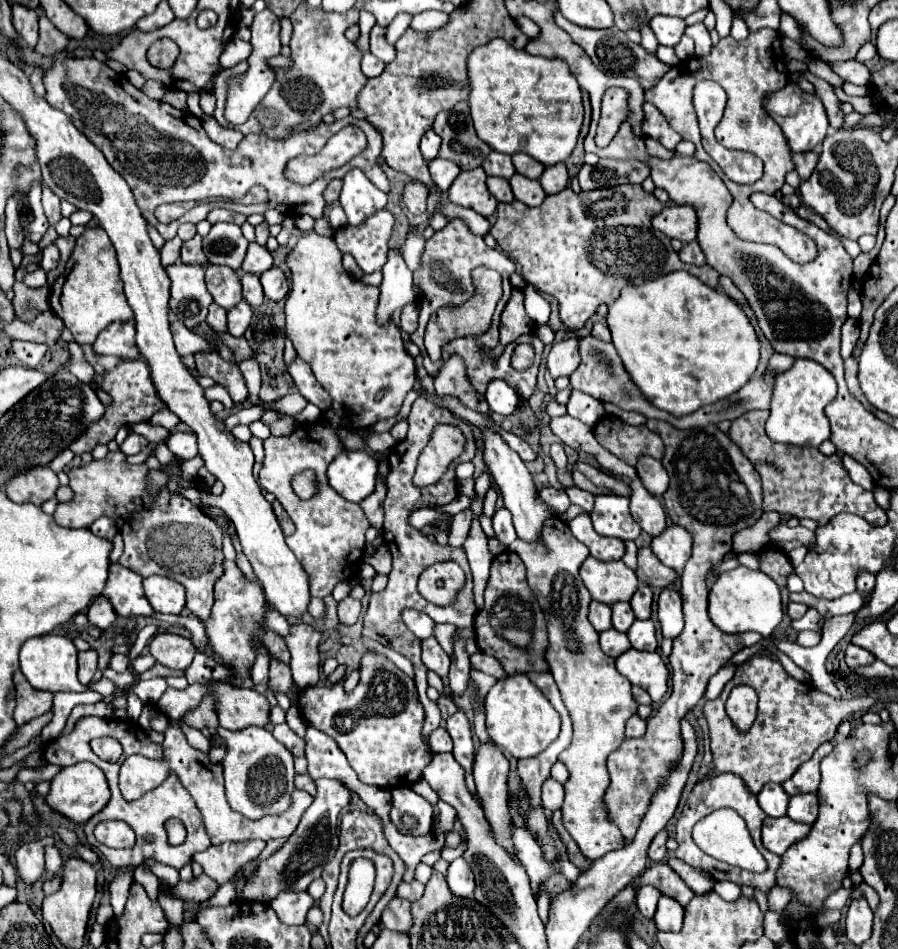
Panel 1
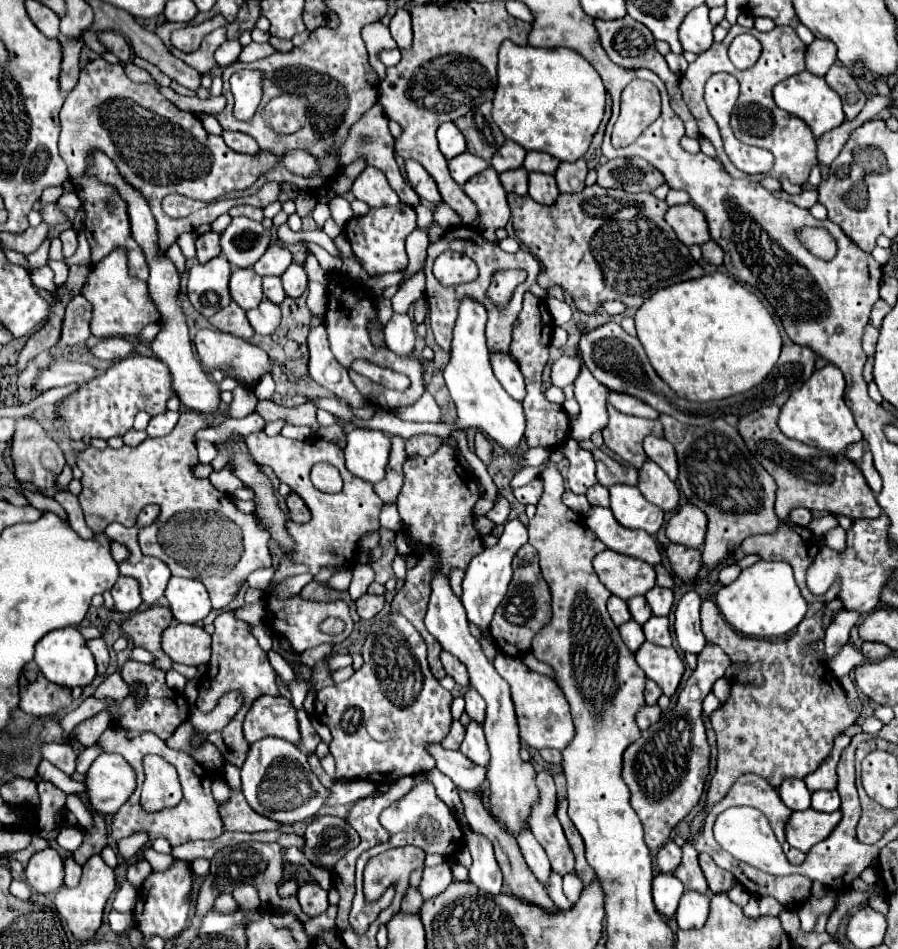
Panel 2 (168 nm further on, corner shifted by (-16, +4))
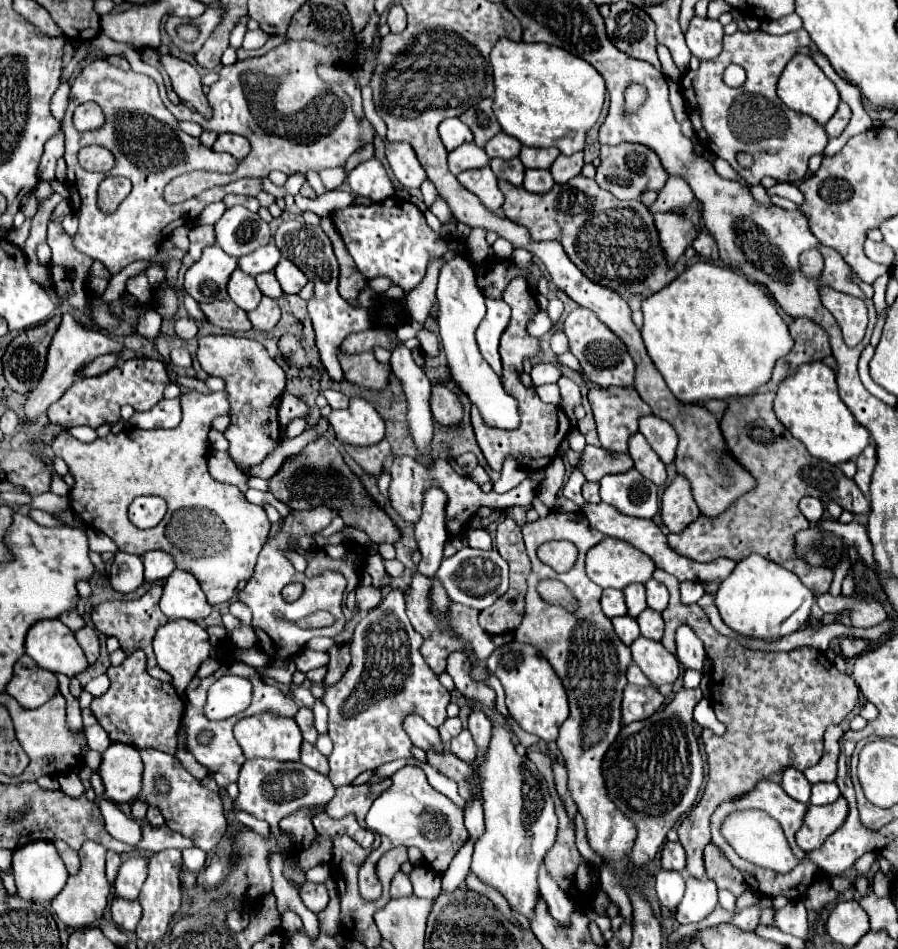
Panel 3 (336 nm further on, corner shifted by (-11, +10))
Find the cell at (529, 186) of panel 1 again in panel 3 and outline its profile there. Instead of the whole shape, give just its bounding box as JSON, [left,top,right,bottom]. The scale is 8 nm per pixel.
[523,170,553,194]

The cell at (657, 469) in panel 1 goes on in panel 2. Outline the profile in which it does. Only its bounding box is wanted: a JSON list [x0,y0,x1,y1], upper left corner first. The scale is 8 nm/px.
[644,436,678,482]

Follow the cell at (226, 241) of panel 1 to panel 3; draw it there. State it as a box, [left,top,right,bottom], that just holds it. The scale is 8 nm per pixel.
[215,206,271,258]

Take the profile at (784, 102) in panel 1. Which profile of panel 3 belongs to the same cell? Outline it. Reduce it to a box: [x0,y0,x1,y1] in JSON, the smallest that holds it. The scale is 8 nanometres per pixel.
[777,54,841,126]

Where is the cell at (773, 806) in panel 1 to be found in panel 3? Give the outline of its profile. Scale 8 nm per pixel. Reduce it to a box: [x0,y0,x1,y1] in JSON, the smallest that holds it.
[781,768,811,802]

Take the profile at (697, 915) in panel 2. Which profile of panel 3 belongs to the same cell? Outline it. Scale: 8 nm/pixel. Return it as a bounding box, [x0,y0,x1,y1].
[675,878,717,924]

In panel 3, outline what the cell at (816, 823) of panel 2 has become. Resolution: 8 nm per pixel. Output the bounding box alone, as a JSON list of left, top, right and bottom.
[795,796,847,852]

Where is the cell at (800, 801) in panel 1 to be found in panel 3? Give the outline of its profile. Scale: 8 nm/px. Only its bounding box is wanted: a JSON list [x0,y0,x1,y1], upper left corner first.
[811,782,839,806]

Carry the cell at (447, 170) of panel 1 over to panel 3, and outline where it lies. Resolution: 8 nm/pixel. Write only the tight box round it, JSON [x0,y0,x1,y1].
[449,144,489,176]

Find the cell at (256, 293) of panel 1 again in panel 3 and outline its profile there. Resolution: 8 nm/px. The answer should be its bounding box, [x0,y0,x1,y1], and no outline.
[255,272,283,300]

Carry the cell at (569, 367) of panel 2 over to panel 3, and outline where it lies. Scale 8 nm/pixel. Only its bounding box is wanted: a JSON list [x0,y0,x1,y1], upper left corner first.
[531,364,561,386]

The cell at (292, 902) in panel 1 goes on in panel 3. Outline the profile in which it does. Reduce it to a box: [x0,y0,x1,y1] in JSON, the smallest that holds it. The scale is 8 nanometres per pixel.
[299,882,329,912]

